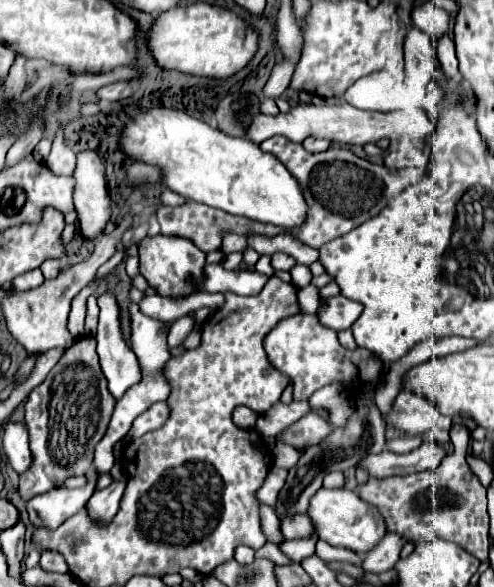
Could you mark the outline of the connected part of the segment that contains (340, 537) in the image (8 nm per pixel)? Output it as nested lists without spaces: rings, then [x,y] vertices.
[[[321,488],[321,490],[317,490],[309,502],[307,514],[309,514],[313,526],[317,528],[317,534],[321,540],[329,542],[331,546],[349,548],[357,554],[365,554],[371,548],[375,548],[375,544],[387,534],[385,520],[381,518],[377,508],[373,508],[365,500],[361,500],[357,492],[347,490],[347,488]]]

